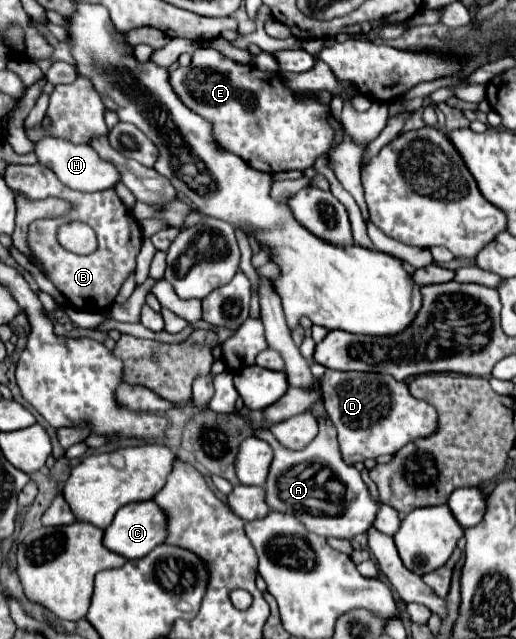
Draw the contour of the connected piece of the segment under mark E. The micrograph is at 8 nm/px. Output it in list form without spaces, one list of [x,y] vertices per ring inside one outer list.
[[[198,49],[188,67],[178,67],[170,73],[170,85],[190,111],[198,113],[212,125],[212,135],[216,141],[230,153],[242,157],[256,171],[270,175],[290,169],[302,171],[306,167],[312,167],[312,161],[320,153],[326,153],[332,143],[332,127],[326,123],[326,117],[330,113],[328,105],[322,105],[310,97],[300,101],[296,93],[284,87],[278,73],[264,73],[252,65],[236,63],[216,49]]]

